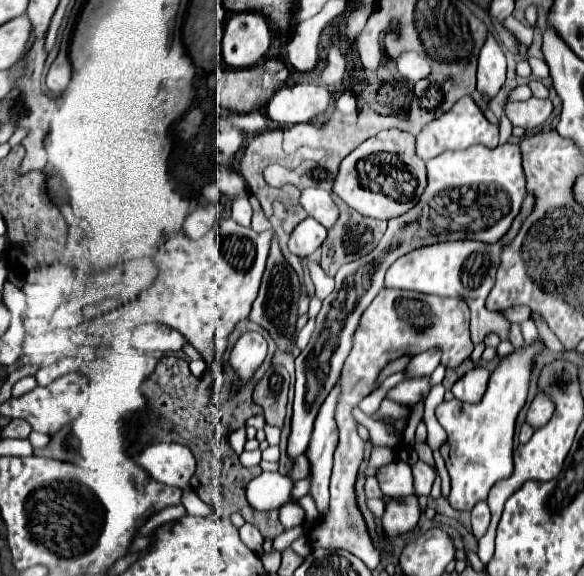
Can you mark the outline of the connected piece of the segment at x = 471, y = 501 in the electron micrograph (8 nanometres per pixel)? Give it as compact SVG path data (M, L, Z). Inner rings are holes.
M535 339L533 343L525 343L523 347L501 357L479 403L461 403L459 399L451 399L437 407L437 421L447 433L447 441L439 451L445 457L445 467L451 477L449 503L455 509L471 511L475 503L487 499L487 493L495 481L507 479L513 473L515 421L527 401L533 361L541 349L543 341Z

